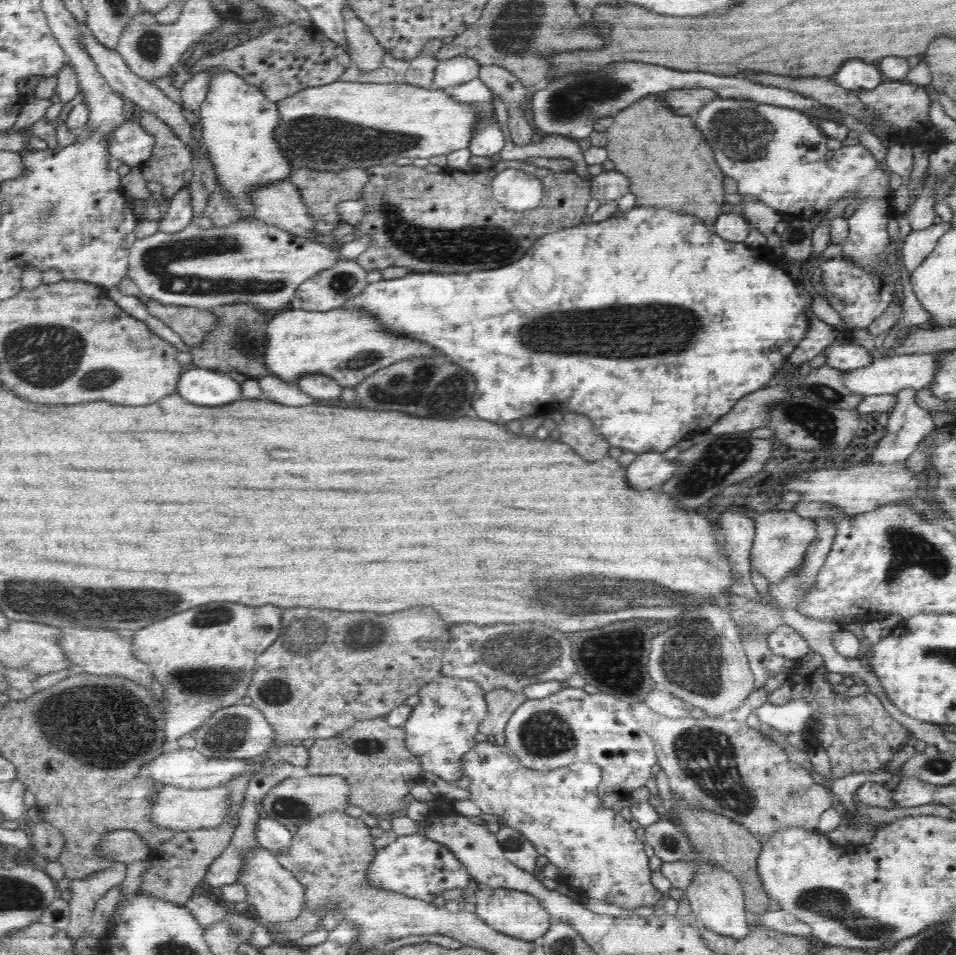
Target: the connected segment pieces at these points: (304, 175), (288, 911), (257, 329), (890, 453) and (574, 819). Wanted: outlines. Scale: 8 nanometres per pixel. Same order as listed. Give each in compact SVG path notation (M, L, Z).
M302 168L292 172L288 180L298 188L303 202L308 207L308 213L317 222L336 223L340 219L336 206L348 200L359 200L368 180L368 171L364 168L354 168L338 172L314 171Z
M258 847L246 852L246 862L237 882L245 886L248 902L259 912L259 921L264 923L290 922L301 912L305 902L305 889L300 881L282 867L276 855L270 850Z
M224 304L220 308L210 308L218 317L218 324L212 332L206 334L200 346L192 347L188 351L193 358L191 366L219 369L222 372L236 370L249 378L271 375L263 362L267 343L266 318L254 308L256 307L252 304Z
M905 388L896 393L896 406L891 411L886 425L886 436L878 442L872 453L873 464L896 464L905 460L916 450L922 440L935 429L934 422L928 411L918 407L916 389Z
M480 742L467 753L460 766L462 774L470 778L470 799L484 814L493 814L501 818L506 825L521 832L536 847L537 853L546 856L549 862L559 870L559 880L569 882L571 889L579 888L591 900L603 902L633 910L640 906L655 906L662 897L666 897L652 885L652 870L648 865L648 856L636 832L620 812L601 805L597 788L601 784L604 770L592 762L576 762L558 768L540 772L522 766L520 760L504 746L495 743Z

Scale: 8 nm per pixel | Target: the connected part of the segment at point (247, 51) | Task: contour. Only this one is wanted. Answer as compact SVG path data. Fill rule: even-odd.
M296 23L275 26L264 31L260 36L250 39L229 50L209 53L199 59L189 69L183 66L177 68L172 79L174 88L182 88L194 74L214 66L231 70L244 82L259 88L270 102L278 102L300 90L324 86L337 81L351 65L350 56L346 48L332 42L320 29L311 25L307 28Z

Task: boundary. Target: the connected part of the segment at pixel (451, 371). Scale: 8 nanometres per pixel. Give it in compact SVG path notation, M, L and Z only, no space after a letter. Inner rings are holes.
M446 355L410 357L371 374L353 388L360 406L368 410L394 410L414 414L420 418L476 418L472 410L472 398L476 382L472 374L456 366ZM418 412L418 414L416 414Z

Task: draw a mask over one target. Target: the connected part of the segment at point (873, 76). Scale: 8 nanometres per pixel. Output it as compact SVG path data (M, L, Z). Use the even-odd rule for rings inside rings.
M850 60L846 62L846 66L842 66L834 80L846 90L852 92L866 92L876 88L885 80L881 70L876 64L862 62L862 60Z

